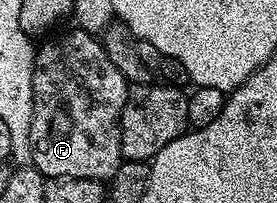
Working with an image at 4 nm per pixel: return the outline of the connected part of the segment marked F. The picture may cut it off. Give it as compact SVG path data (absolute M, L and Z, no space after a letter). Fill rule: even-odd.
M74 31L40 43L35 53L30 163L47 178L68 176L107 182L123 160L119 119L129 83L92 33Z

